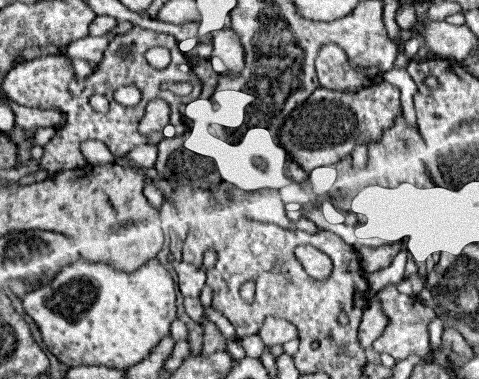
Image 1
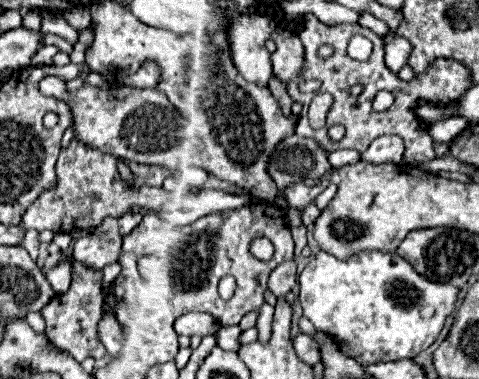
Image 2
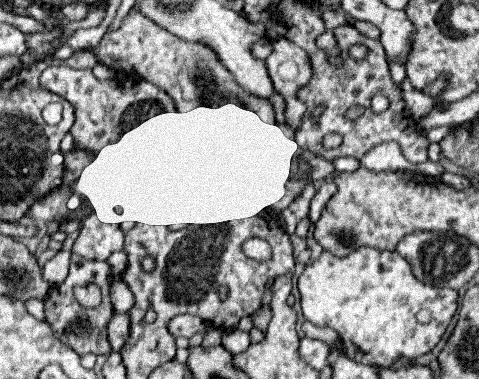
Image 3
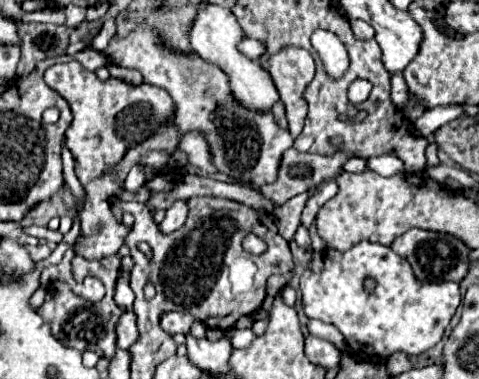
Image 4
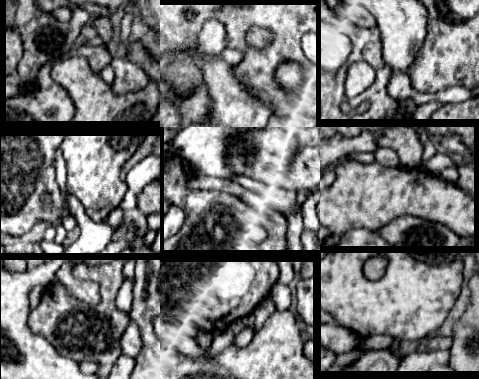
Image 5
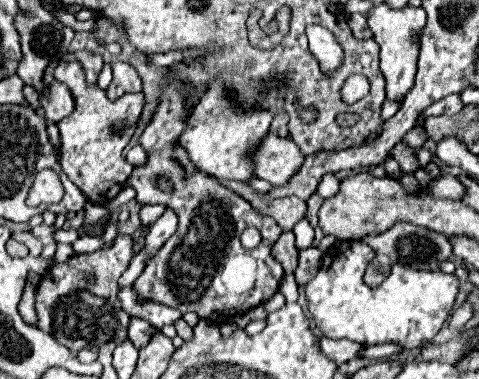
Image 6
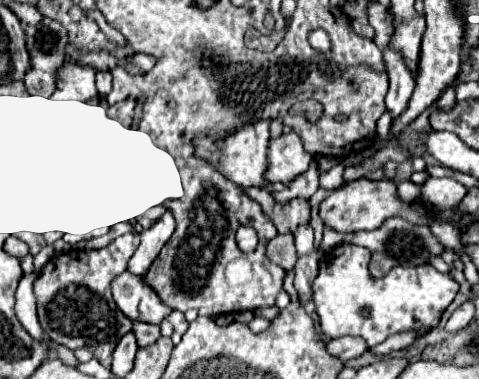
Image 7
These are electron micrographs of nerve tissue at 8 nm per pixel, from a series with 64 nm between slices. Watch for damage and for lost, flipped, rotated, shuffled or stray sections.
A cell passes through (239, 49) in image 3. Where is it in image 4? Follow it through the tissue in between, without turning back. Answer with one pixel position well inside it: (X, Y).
(215, 34)

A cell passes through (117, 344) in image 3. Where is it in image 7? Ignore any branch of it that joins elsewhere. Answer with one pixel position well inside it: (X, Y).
(147, 335)

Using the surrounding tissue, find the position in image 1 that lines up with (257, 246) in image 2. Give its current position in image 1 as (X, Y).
(218, 252)

